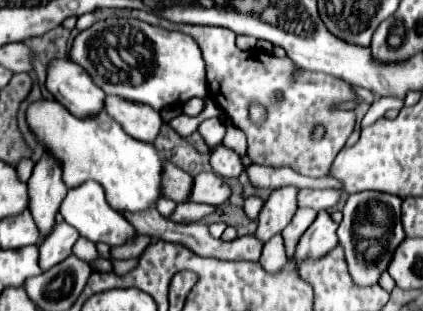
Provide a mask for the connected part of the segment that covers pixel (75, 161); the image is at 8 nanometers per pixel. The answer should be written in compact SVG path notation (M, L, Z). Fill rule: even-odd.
M41 100L29 106L27 122L43 146L63 162L67 188L95 180L105 188L107 202L117 212L145 212L163 196L163 158L157 154L157 148L125 134L109 114L81 120L55 100Z

